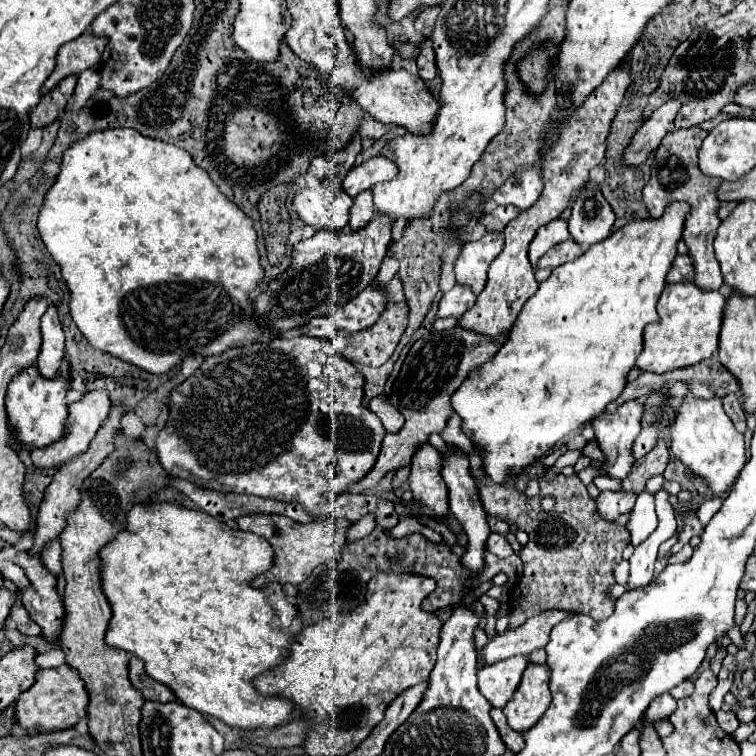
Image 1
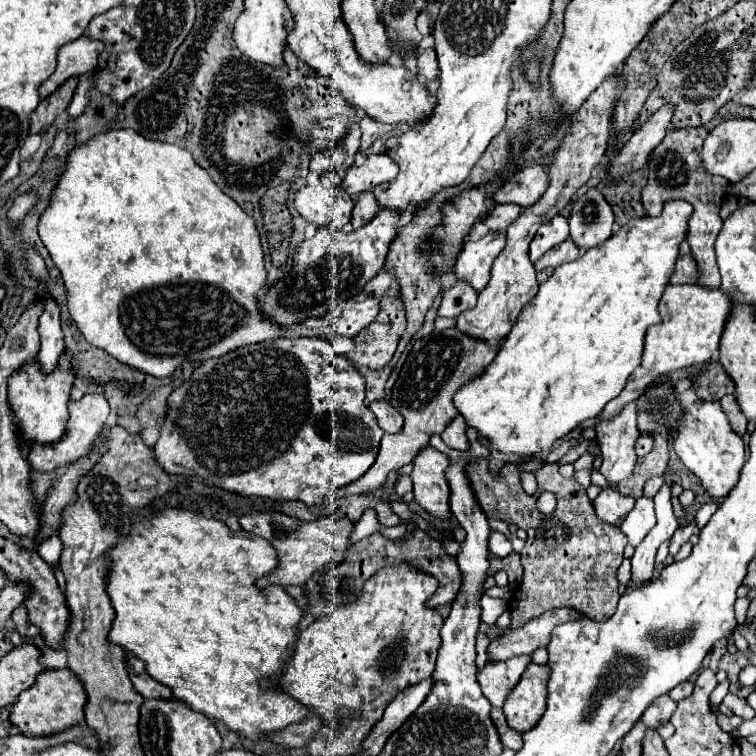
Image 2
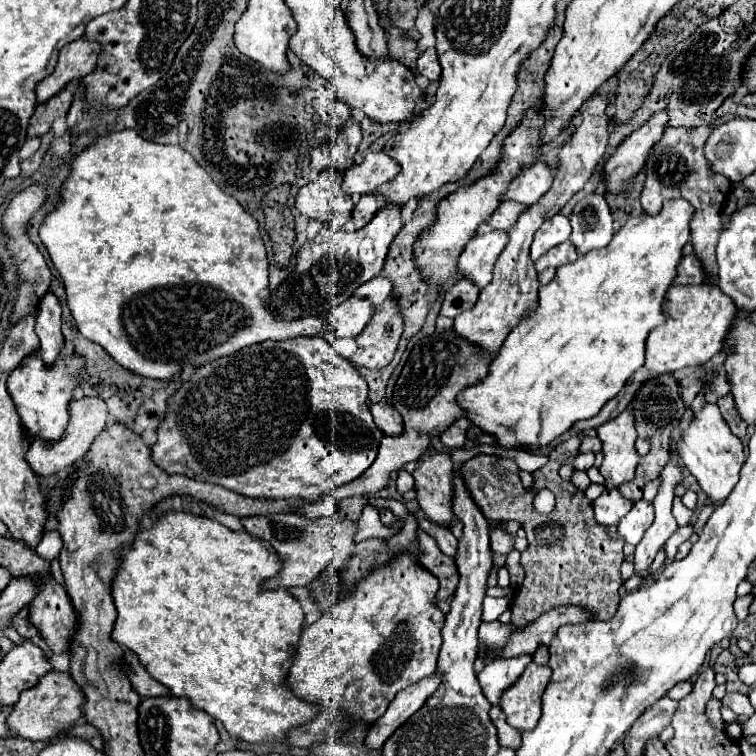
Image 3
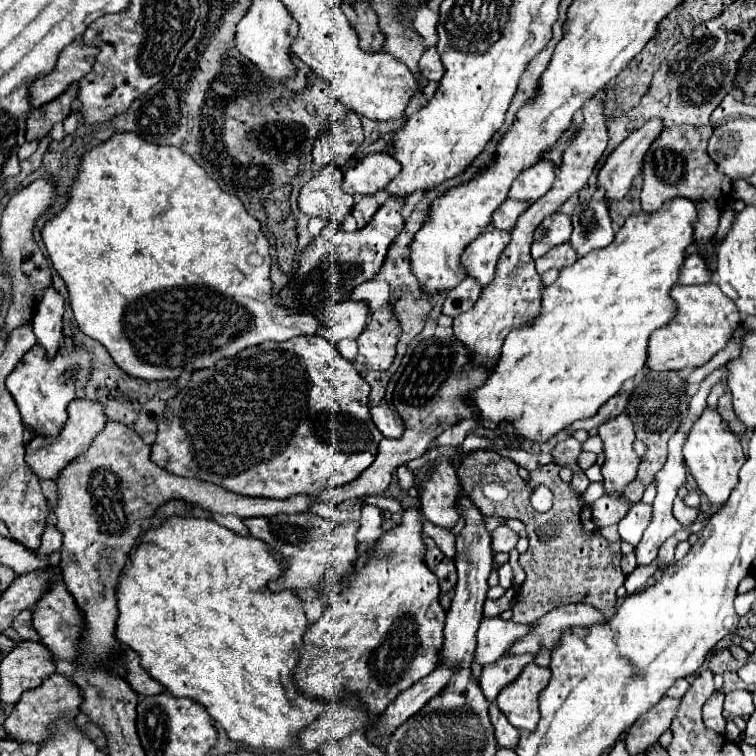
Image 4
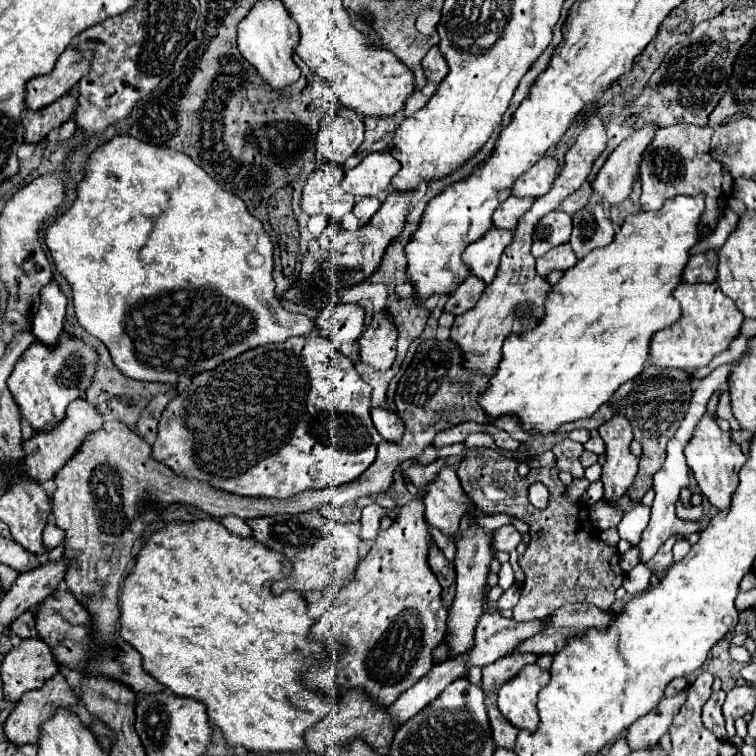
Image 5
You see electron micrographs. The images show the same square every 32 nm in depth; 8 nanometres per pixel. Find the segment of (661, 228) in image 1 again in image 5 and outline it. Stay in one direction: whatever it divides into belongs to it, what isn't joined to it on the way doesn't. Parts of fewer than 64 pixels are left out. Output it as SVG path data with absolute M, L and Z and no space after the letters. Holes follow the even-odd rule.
M676 196L676 198L670 198L664 202L664 206L656 212L638 212L638 214L630 214L626 216L620 232L614 236L612 244L604 246L604 248L598 248L598 250L592 250L588 256L584 256L582 260L576 262L576 266L564 270L562 278L550 288L548 296L546 296L546 304L544 304L544 316L540 318L540 322L528 330L528 332L520 332L520 334L510 334L508 340L504 342L504 348L502 348L502 360L500 360L500 366L496 370L496 376L492 376L488 380L488 388L484 392L480 392L480 398L478 398L478 404L480 408L486 412L486 416L490 416L492 420L500 418L500 416L516 416L520 426L524 428L524 432L530 432L530 434L542 434L542 436L548 436L552 432L556 432L562 424L568 424L568 422L574 422L574 420L580 420L580 418L590 418L602 404L606 404L610 400L610 396L626 382L626 380L632 380L636 378L642 370L644 370L644 364L648 362L648 348L650 348L650 338L656 330L660 328L668 328L670 324L674 324L678 318L680 318L680 304L672 298L672 290L680 284L680 276L682 276L682 270L684 270L684 264L688 262L688 256L690 256L690 248L702 240L700 232L696 232L698 228L698 222L700 222L700 216L704 212L704 196L696 196L696 198L688 198L688 196Z

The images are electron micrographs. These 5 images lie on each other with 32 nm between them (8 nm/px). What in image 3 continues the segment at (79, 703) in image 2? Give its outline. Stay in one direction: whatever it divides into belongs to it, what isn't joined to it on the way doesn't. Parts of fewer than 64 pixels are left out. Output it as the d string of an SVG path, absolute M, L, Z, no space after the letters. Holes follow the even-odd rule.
M48 672L44 674L34 688L28 688L20 694L20 700L14 704L12 714L8 716L8 728L16 730L18 736L30 738L30 740L46 740L54 738L66 728L74 726L76 720L82 716L80 706L84 704L84 692L74 682L70 672Z

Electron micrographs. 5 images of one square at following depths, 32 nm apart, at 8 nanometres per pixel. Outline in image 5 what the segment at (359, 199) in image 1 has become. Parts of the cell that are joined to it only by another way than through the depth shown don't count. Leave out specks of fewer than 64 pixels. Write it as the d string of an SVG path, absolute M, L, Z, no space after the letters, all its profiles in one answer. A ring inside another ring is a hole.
M362 198L362 200L354 206L354 216L358 218L360 226L364 226L380 206L382 206L382 202L380 202L378 198Z

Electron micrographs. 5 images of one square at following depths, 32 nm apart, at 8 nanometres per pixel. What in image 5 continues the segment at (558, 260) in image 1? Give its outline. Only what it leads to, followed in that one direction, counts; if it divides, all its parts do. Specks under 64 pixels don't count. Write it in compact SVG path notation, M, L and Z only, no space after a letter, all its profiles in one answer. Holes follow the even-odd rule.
M560 244L556 248L552 248L550 252L546 252L544 256L540 256L536 260L536 272L540 276L546 276L552 270L566 270L572 268L572 264L576 264L576 256L570 248L570 244Z

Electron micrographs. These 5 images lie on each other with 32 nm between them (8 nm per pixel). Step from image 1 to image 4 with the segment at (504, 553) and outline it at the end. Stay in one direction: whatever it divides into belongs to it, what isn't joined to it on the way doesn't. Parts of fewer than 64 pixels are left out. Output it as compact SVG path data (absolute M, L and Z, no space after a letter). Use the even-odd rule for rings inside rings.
M506 524L498 526L494 532L492 532L492 550L494 552L510 552L518 542L518 534L512 532Z

